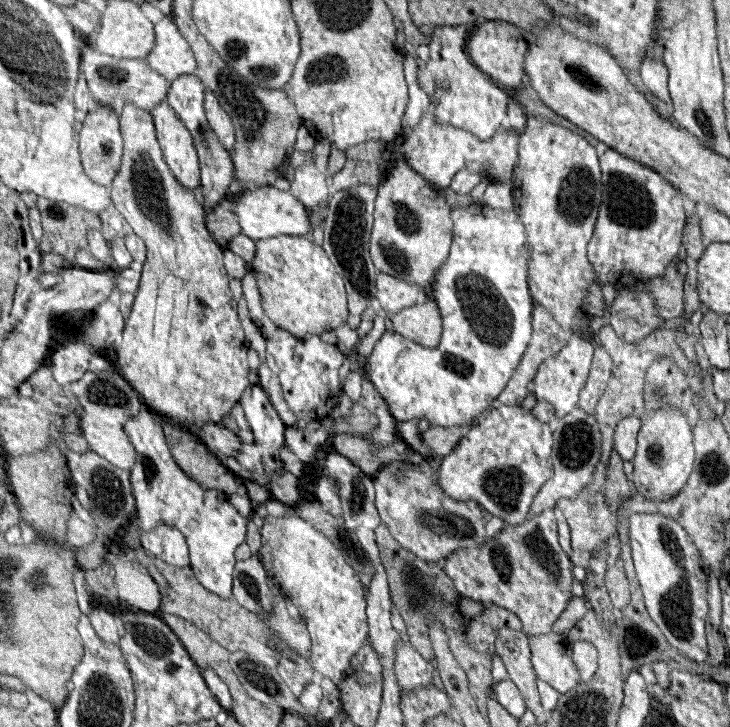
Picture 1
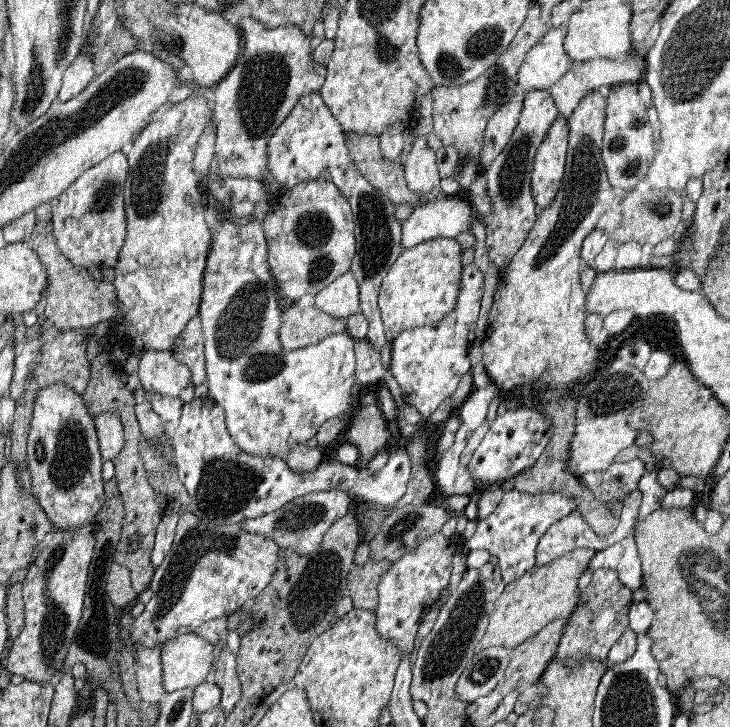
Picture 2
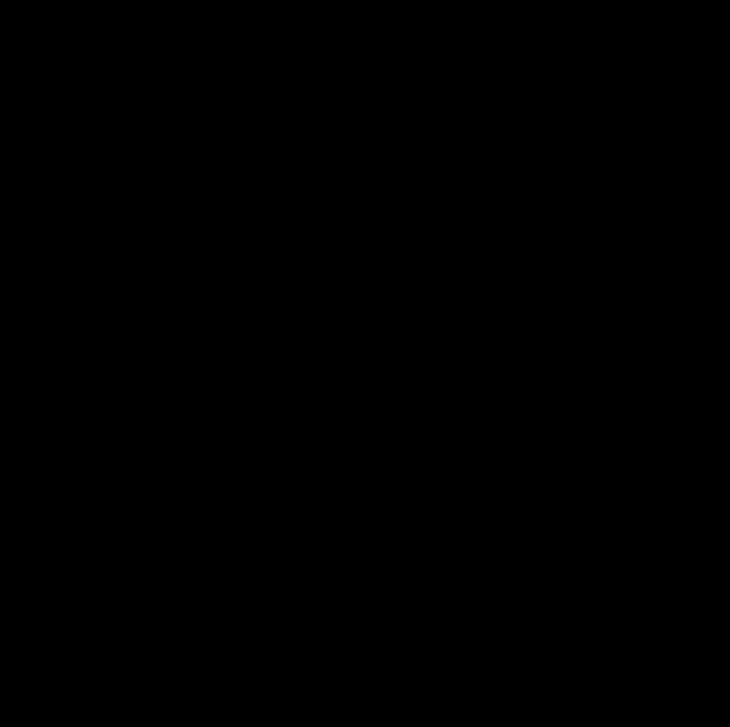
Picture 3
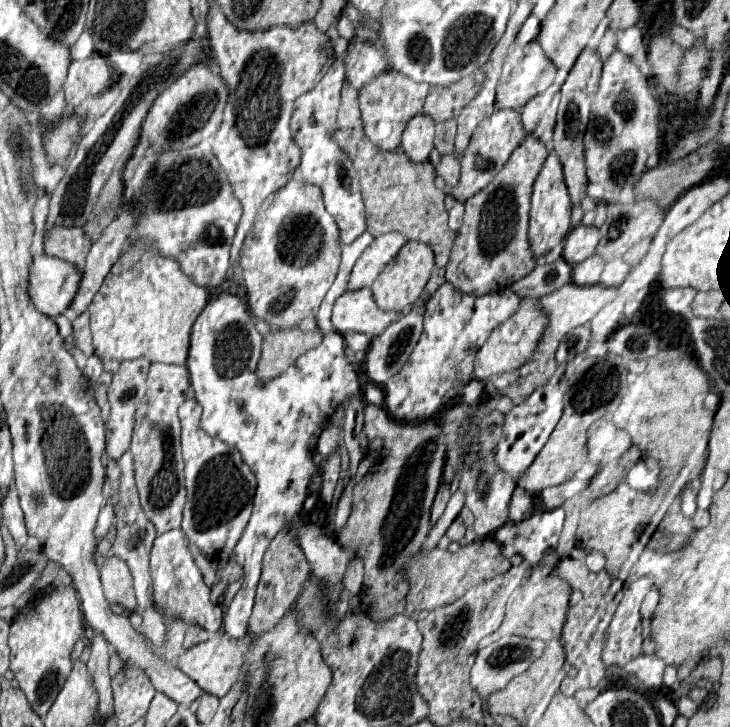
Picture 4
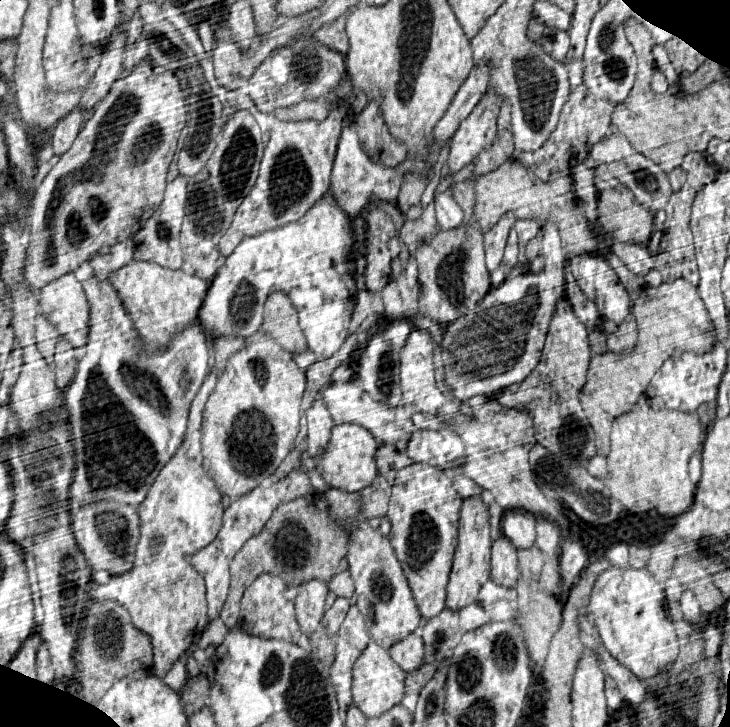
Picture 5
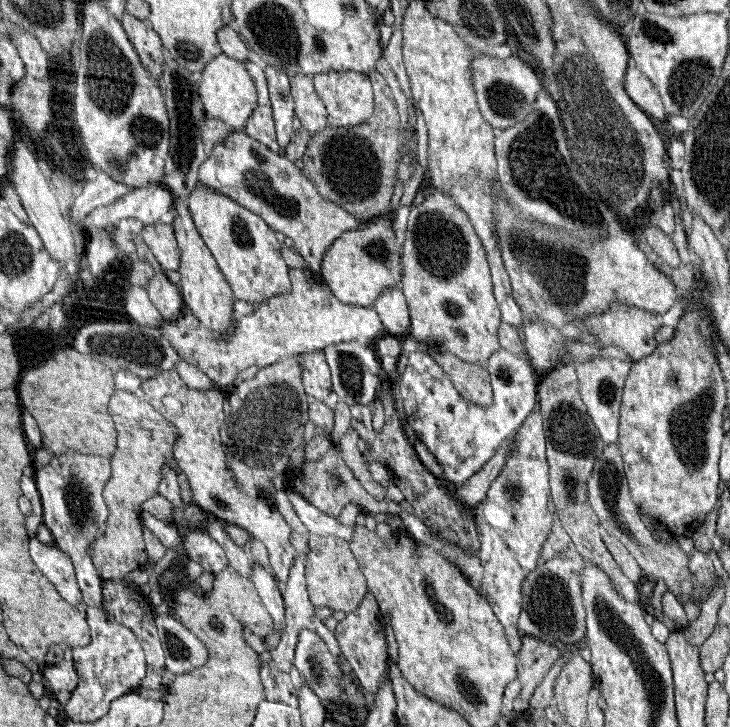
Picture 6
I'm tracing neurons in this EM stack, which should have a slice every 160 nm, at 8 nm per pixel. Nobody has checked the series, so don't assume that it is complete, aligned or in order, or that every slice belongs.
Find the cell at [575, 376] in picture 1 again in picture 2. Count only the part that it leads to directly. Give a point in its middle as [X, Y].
[158, 373]

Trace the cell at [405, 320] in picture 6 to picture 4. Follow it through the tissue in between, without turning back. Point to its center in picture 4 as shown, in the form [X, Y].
[385, 246]

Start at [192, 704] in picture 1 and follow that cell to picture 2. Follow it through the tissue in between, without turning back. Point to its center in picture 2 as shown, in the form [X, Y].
[569, 690]

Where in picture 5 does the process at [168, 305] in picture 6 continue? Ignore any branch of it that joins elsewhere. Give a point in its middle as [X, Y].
[519, 526]

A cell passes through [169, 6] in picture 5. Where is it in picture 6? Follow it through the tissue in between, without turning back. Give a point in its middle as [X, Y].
[512, 525]

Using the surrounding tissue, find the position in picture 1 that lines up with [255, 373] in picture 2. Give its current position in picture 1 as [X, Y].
[474, 373]

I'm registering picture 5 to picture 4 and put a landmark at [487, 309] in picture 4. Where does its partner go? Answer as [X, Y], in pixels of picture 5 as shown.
[452, 466]

